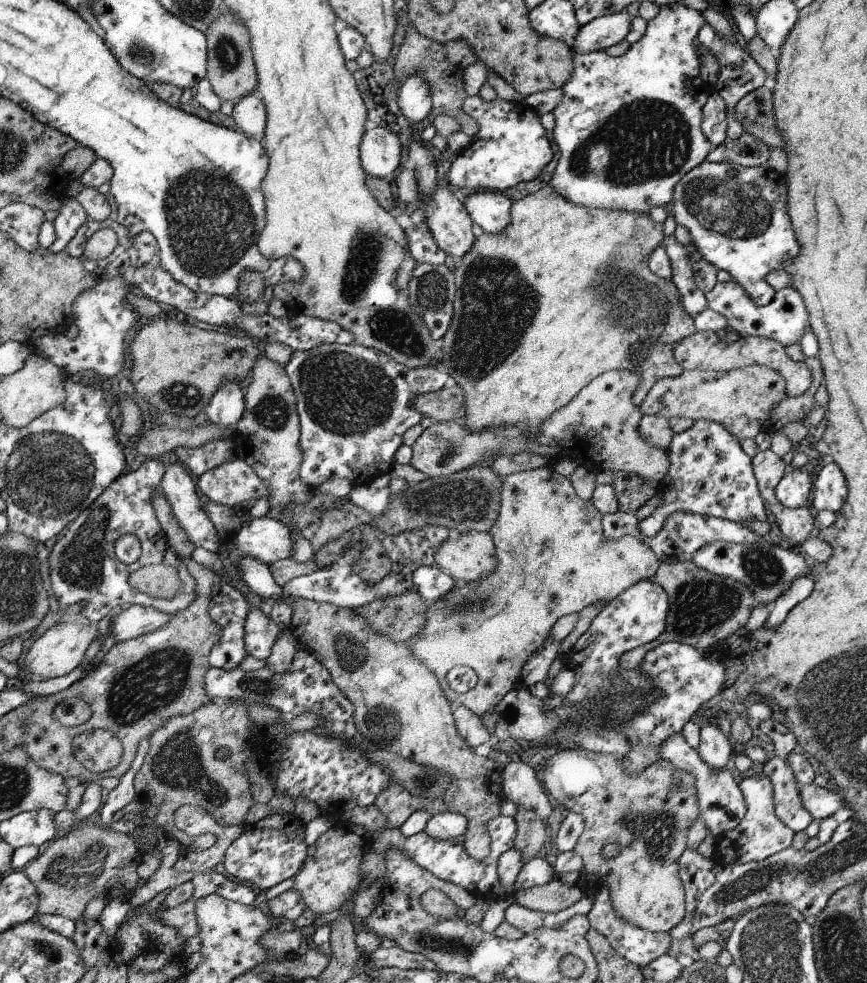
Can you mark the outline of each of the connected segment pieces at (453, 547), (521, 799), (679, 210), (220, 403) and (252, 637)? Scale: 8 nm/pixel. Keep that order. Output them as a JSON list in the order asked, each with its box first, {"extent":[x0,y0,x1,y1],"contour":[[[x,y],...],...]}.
[{"extent":[434,531,498,584],"contour":[[[476,531],[453,533],[436,550],[434,560],[460,584],[484,580],[498,564],[491,533]]]},{"extent":[501,760,552,822],"contour":[[[526,760],[505,764],[501,779],[507,800],[511,800],[516,806],[534,810],[546,822],[552,814],[552,806],[536,772]]]},{"extent":[667,160,800,306],"contour":[[[706,160],[680,179],[674,188],[674,198],[667,207],[670,208],[672,218],[677,224],[688,228],[691,242],[702,258],[719,270],[726,270],[733,280],[746,290],[746,294],[754,299],[754,304],[766,306],[775,297],[774,288],[766,282],[768,272],[780,269],[784,260],[794,258],[800,250],[786,210],[786,200],[788,200],[786,175],[776,172],[768,164],[746,168]]]},{"extent":[204,380,245,429],"contour":[[[232,380],[218,388],[204,411],[214,426],[234,429],[244,410],[245,392],[238,381]]]},{"extent":[245,606,278,662],"contour":[[[252,606],[246,618],[245,647],[250,656],[266,662],[277,640],[278,625],[257,606]]]}]

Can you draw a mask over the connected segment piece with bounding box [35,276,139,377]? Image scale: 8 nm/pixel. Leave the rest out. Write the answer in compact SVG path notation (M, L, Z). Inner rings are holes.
M122 276L114 280L97 281L92 288L82 292L72 304L73 323L78 328L76 338L64 334L49 333L36 343L38 353L50 359L56 366L62 367L68 376L84 370L92 370L97 375L109 377L130 366L126 352L126 334L136 326L139 314L128 303L131 293L130 284Z

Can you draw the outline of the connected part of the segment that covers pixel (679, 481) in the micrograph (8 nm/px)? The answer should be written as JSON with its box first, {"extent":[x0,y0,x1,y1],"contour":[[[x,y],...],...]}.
{"extent":[639,419,766,536],"contour":[[[704,419],[695,421],[684,432],[673,434],[667,451],[668,474],[656,485],[660,506],[648,518],[639,521],[642,534],[656,536],[674,512],[722,518],[740,523],[743,527],[752,520],[766,521],[765,501],[754,476],[751,458],[744,452],[741,443],[722,424]]]}

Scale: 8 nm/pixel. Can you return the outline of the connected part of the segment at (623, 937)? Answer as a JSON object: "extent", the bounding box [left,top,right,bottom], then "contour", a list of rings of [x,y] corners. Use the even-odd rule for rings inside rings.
{"extent":[587,885,670,967],"contour":[[[606,885],[598,890],[598,895],[594,898],[592,909],[587,914],[589,925],[596,932],[600,932],[602,936],[608,938],[610,946],[626,960],[636,964],[638,967],[648,966],[650,962],[654,962],[656,958],[668,953],[670,948],[670,934],[653,933],[650,931],[640,930],[638,926],[627,925],[621,921],[614,912],[612,904],[610,904],[610,890]]]}

